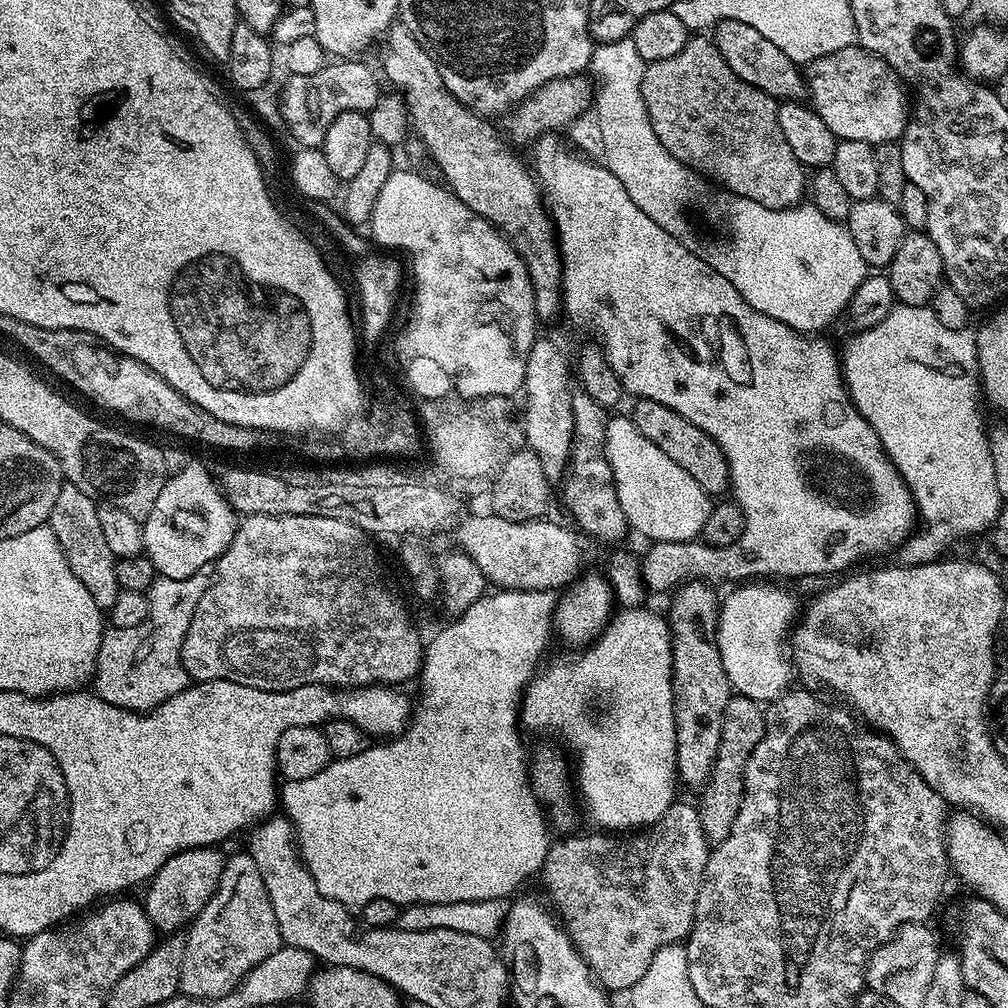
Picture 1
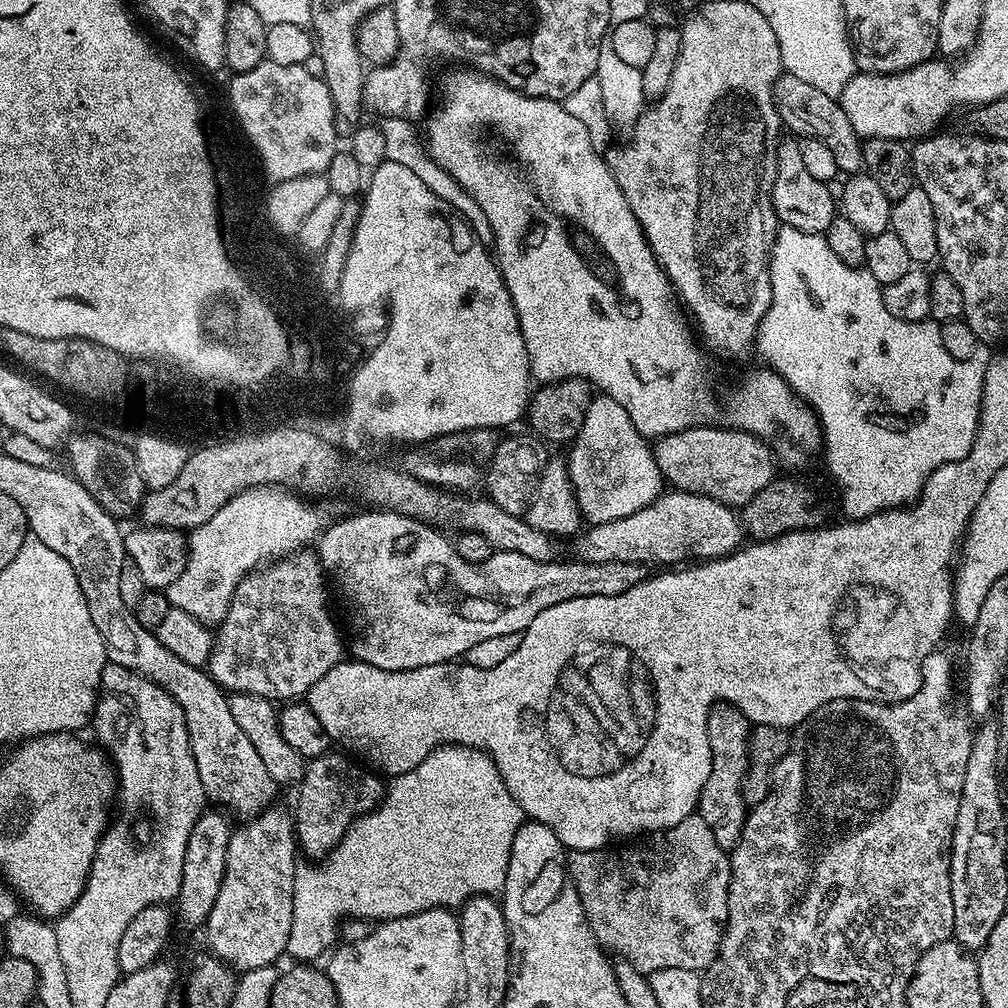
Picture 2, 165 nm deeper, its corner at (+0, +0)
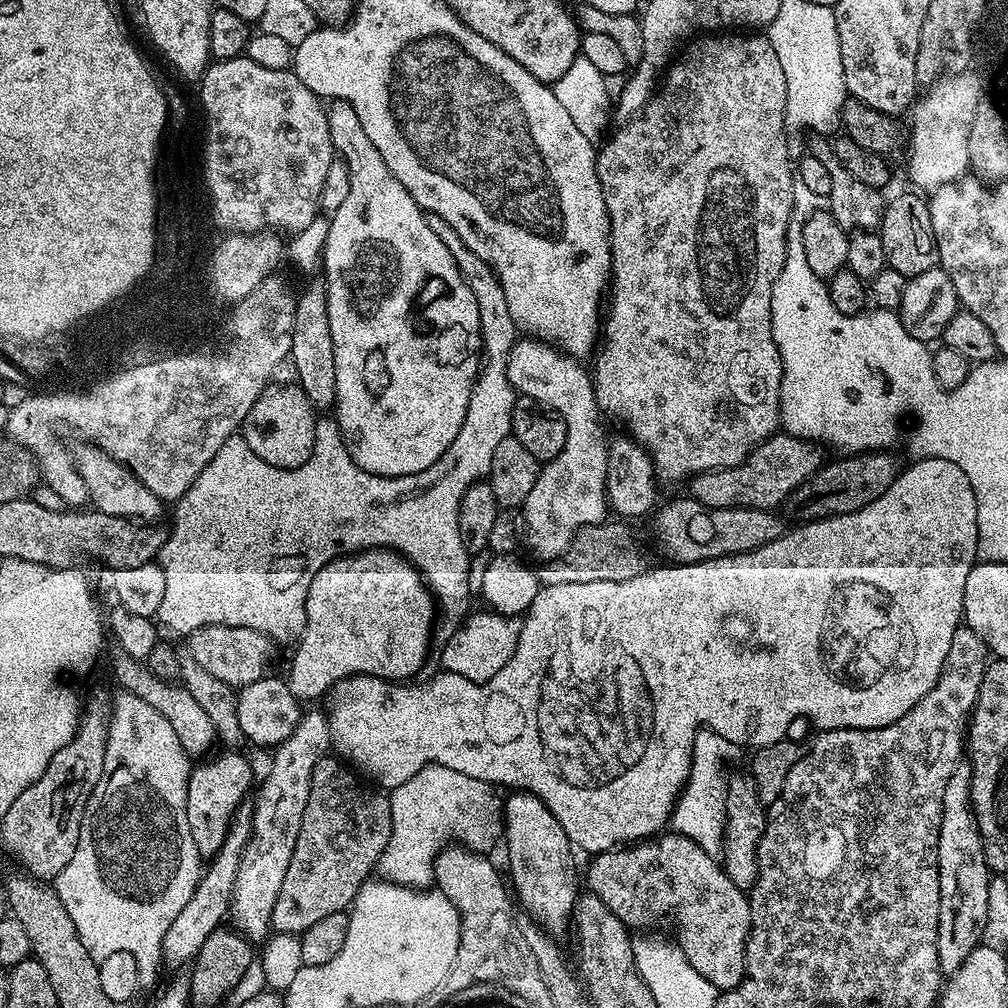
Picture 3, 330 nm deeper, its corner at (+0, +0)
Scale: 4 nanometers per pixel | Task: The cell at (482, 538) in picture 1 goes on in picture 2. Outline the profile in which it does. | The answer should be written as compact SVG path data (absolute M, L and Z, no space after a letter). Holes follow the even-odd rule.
M665 490L650 506L642 510L634 510L634 514L626 514L626 518L614 518L614 522L591 525L587 530L581 531L574 540L575 559L586 563L624 562L643 566L650 566L650 564L680 566L685 562L703 562L729 555L737 551L742 544L740 541L742 525L739 515L733 509L714 502L714 498L679 490Z

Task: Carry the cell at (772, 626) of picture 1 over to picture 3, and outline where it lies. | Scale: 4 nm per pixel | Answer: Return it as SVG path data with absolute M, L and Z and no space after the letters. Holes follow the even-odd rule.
M916 458L911 461L909 468L905 467L896 481L882 494L882 498L874 498L874 502L867 504L862 510L854 510L854 514L842 514L841 516L828 516L824 520L810 520L796 526L796 529L785 531L783 536L779 536L774 542L764 544L760 548L755 548L749 552L743 552L737 556L723 556L717 560L700 560L697 564L678 564L669 563L669 568L654 568L642 570L639 575L630 578L626 582L566 582L565 584L546 584L540 587L537 597L533 604L529 606L526 615L523 617L524 629L518 640L518 646L498 674L494 674L488 681L472 681L470 678L462 678L462 674L454 674L443 670L437 671L436 675L427 677L423 682L425 684L416 684L417 682L393 682L383 680L377 676L347 676L346 679L336 683L335 688L330 693L332 705L326 708L328 725L330 726L330 738L332 739L332 748L337 757L343 758L357 773L369 776L367 779L373 785L379 786L384 790L391 790L402 786L408 779L418 774L423 767L428 764L440 764L443 768L456 770L460 774L466 774L469 778L480 779L482 782L498 786L505 784L508 790L527 790L533 792L558 822L562 822L562 830L566 830L568 841L577 849L580 848L587 854L597 852L611 852L617 846L627 845L629 842L640 842L645 838L653 837L660 829L662 824L667 825L672 818L672 809L676 807L676 802L680 798L680 793L684 791L688 776L692 772L692 747L696 733L707 726L711 731L722 734L722 738L739 742L739 740L752 740L753 749L765 748L774 742L785 739L787 726L798 715L805 715L811 720L817 729L827 730L829 728L881 728L890 726L898 722L914 707L920 699L938 682L942 674L942 666L946 662L946 654L950 654L950 642L954 639L954 634L962 626L964 618L964 595L966 594L966 574L978 563L978 509L975 505L975 492L970 486L970 479L954 462L946 462L943 458Z

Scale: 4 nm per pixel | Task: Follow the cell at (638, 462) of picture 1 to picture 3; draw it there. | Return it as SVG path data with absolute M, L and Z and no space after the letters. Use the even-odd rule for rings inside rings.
M520 338L517 339L516 343L512 345L510 354L508 355L508 377L512 383L513 388L516 389L520 396L531 396L533 400L539 400L541 402L549 402L551 411L559 414L562 419L564 419L564 425L566 426L566 442L564 443L564 449L557 454L553 460L547 461L541 467L538 478L534 482L534 490L530 490L530 494L524 499L522 505L522 513L524 512L524 520L522 516L522 532L528 535L528 544L532 547L532 552L536 556L541 556L541 561L547 562L549 560L554 560L556 557L561 556L566 547L566 541L573 534L580 531L580 529L586 527L588 524L598 524L605 519L604 511L609 511L609 502L607 494L605 492L604 483L607 480L607 454L608 454L608 444L606 443L606 437L604 438L604 428L600 425L600 419L602 419L602 413L600 407L596 405L596 385L592 383L592 377L590 375L589 369L583 368L583 363L578 362L577 357L568 355L567 352L560 351L555 344L546 344L543 340L538 340L535 338Z

